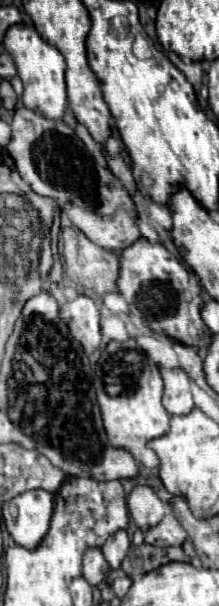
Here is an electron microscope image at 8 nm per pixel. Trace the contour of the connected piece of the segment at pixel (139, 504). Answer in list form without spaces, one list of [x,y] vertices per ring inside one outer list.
[[[136,485],[132,493],[126,499],[130,517],[134,517],[134,523],[138,529],[146,531],[160,523],[160,519],[166,515],[166,505],[158,499],[158,495],[146,487],[146,485]]]

